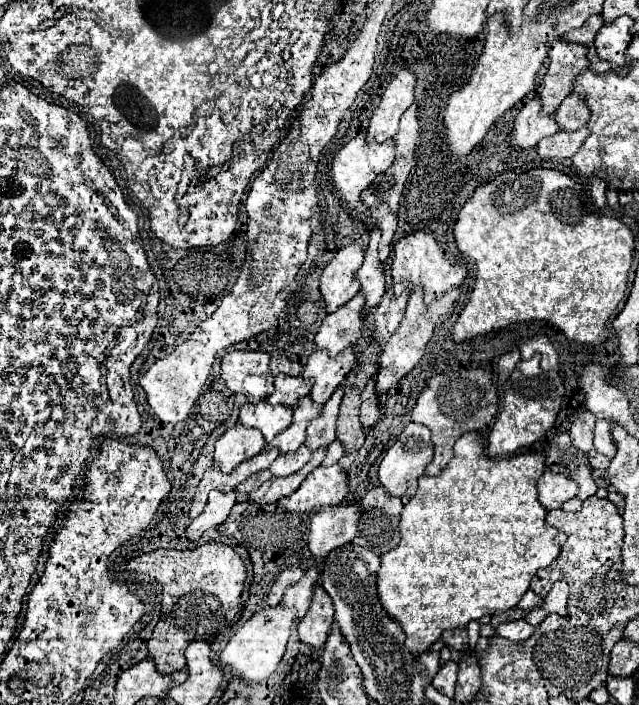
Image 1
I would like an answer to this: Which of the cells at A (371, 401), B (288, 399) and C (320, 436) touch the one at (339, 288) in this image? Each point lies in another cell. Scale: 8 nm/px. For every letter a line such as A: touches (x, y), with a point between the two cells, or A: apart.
A: apart
B: apart
C: apart

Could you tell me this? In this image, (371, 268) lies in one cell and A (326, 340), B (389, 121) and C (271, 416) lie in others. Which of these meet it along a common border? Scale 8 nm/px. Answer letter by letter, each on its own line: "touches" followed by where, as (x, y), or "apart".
A: touches (363, 304)
B: apart
C: apart

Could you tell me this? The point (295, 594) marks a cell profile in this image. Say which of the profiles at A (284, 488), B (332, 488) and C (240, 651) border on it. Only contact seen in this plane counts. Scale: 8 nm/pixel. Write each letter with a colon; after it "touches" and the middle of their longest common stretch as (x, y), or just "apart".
A: apart
B: apart
C: touches (291, 607)

